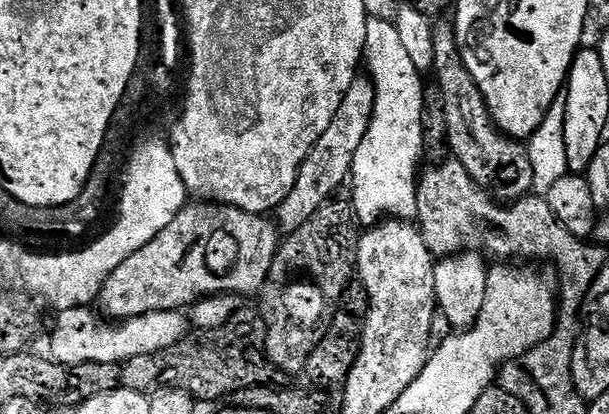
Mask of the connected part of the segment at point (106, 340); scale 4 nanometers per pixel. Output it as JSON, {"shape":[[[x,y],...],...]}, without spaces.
{"shape":[[[85,306],[57,311],[56,317],[58,319],[54,322],[54,335],[50,338],[50,351],[48,351],[49,357],[53,361],[59,362],[61,366],[75,366],[76,364],[84,364],[85,362],[99,362],[100,364],[117,362],[121,364],[127,362],[132,356],[144,356],[157,350],[172,348],[181,338],[186,337],[188,333],[187,315],[176,310],[152,312],[139,318],[127,318],[119,321],[117,324],[110,320],[98,322],[99,315],[97,313],[94,315],[92,311],[93,309]]]}

